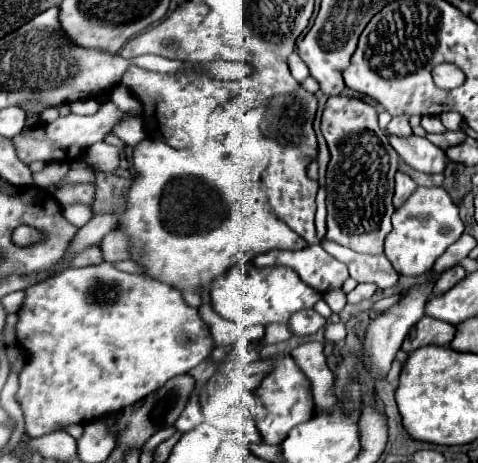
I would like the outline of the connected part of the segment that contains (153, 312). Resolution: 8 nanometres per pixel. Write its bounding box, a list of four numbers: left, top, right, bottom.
[16,262,214,438]

